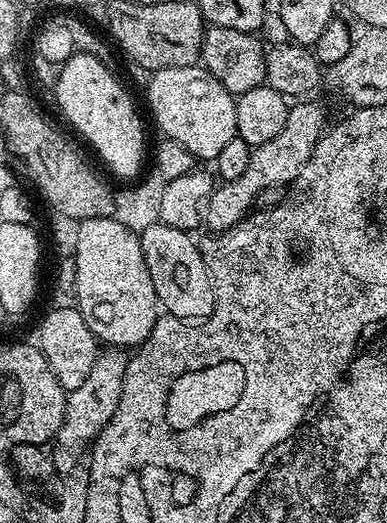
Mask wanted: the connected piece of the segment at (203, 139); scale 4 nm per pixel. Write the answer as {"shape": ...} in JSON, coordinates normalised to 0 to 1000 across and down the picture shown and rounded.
{"shape":[[[514,122],[491,128],[429,128],[401,134],[382,155],[382,208],[439,270],[470,273],[499,302],[537,312],[581,285],[610,258],[610,185],[574,157]]]}

